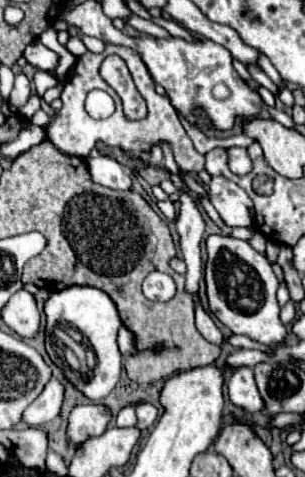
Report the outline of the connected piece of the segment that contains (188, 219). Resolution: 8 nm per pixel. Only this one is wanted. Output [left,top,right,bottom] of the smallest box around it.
[177,192,205,302]

